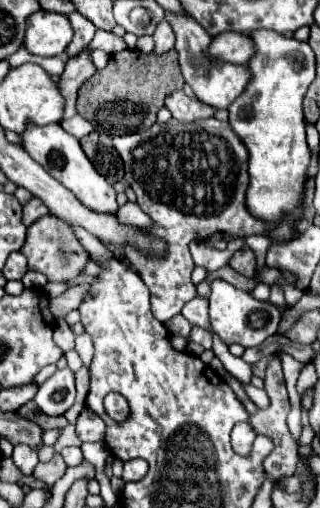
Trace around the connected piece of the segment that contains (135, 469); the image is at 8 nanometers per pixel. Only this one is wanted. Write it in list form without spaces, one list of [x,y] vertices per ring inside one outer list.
[[[128,460],[128,462],[124,462],[124,474],[122,474],[122,478],[126,482],[134,482],[134,480],[144,478],[146,470],[148,470],[148,464],[144,460]]]

